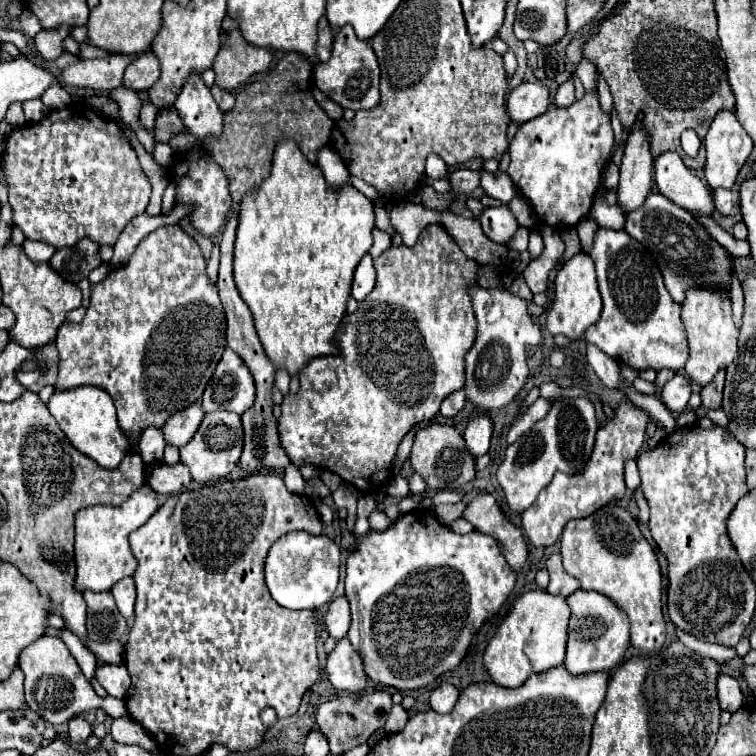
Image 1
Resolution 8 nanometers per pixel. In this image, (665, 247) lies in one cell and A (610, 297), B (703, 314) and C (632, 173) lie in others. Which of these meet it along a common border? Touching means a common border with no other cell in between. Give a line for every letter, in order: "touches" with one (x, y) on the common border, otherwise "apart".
A: touches (662, 275)
B: touches (702, 286)
C: touches (639, 206)

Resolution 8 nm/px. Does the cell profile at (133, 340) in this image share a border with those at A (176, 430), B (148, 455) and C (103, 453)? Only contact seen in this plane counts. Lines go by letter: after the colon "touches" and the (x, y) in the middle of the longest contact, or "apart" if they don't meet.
A: touches (178, 411)
B: touches (150, 426)
C: touches (107, 393)

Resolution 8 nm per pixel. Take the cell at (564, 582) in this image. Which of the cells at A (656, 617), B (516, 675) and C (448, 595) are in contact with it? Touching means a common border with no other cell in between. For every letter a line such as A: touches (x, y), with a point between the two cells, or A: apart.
A: touches (567, 571)
B: touches (555, 594)
C: apart

